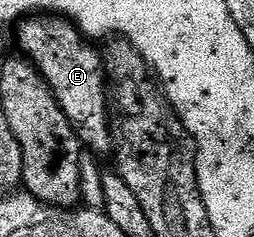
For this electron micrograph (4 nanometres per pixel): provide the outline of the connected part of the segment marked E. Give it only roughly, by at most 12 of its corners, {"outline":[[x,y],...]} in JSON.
{"outline":[[63,17],[18,24],[20,52],[80,144],[112,154],[102,54]]}

